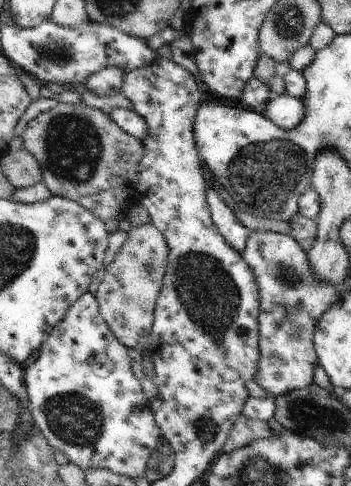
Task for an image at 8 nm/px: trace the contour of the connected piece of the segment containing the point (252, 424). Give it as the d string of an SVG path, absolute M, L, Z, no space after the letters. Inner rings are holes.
M242 412L229 431L220 454L237 450L250 442L266 439L273 435L267 421L247 418Z

